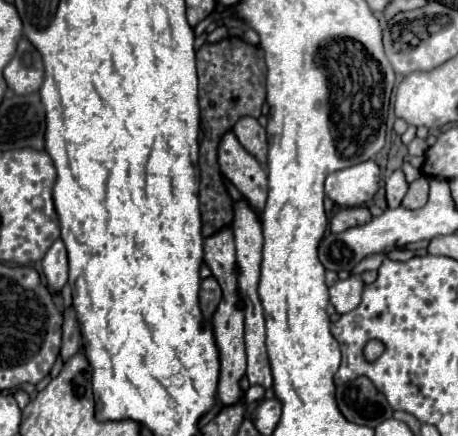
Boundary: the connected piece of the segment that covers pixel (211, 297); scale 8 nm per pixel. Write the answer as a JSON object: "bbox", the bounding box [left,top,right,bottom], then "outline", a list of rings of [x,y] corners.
{"bbox":[199,277,221,321],"outline":[[[213,277],[209,279],[203,279],[201,281],[201,293],[199,293],[199,301],[201,301],[201,311],[203,311],[203,317],[207,321],[211,321],[211,315],[215,313],[219,301],[221,301],[221,289],[217,285],[217,281]]]}

